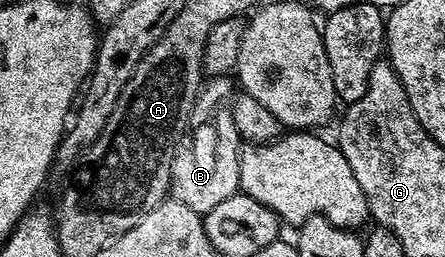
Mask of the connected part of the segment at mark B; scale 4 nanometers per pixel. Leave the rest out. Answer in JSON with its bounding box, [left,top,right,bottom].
[169,75,240,214]

